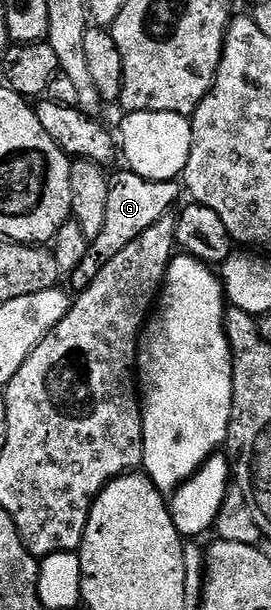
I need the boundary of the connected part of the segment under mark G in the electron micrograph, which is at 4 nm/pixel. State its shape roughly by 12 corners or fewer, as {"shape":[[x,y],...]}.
{"shape":[[112,174],[106,225],[71,274],[86,289],[101,267],[183,197],[177,181]]}

